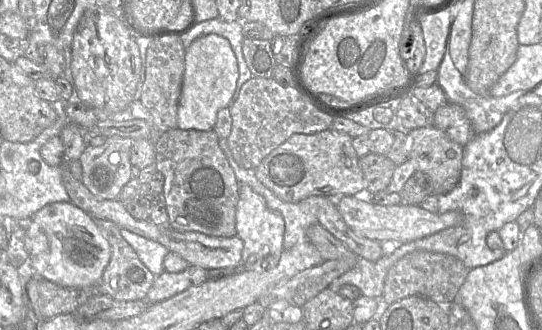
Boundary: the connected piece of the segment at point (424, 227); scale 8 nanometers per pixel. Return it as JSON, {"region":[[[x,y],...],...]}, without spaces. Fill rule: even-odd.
{"region":[[[366,189],[353,196],[342,196],[335,201],[336,207],[346,224],[359,236],[380,242],[384,255],[391,254],[398,246],[406,244],[441,230],[456,227],[463,221],[463,214],[457,211],[431,213],[420,205],[401,203],[379,205],[371,200]]]}

